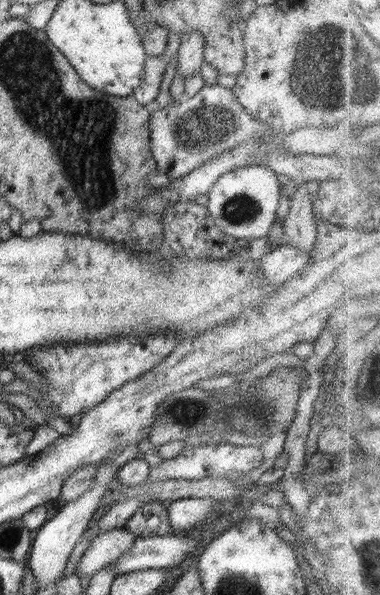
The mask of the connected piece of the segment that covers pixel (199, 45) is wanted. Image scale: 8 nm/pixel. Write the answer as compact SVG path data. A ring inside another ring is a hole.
M193 27L188 33L181 36L181 44L178 46L177 73L184 79L200 71L203 61L204 42L201 33Z

